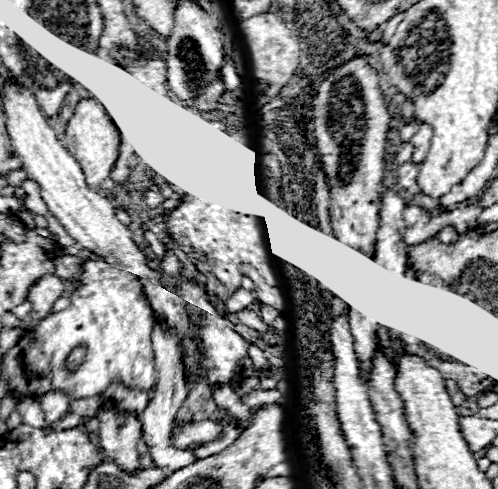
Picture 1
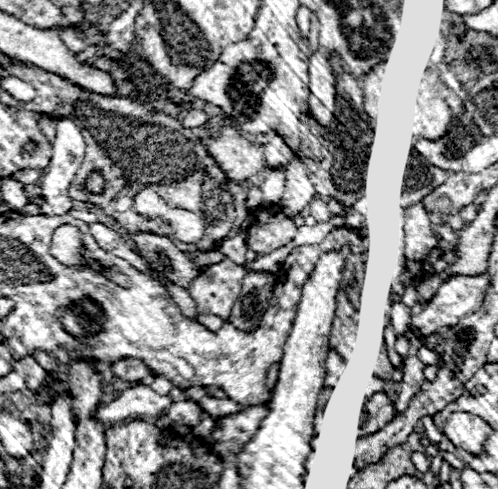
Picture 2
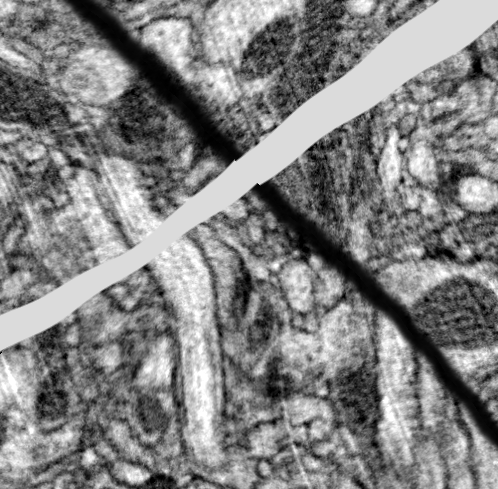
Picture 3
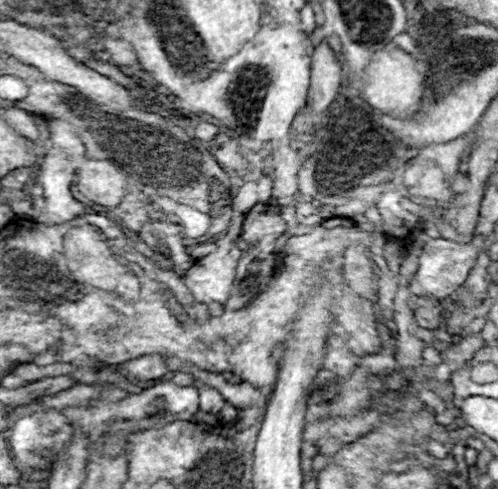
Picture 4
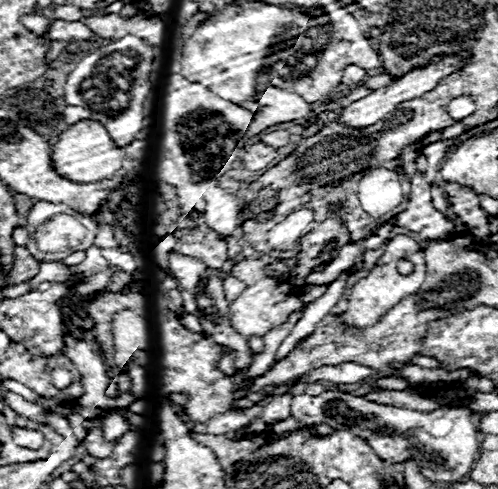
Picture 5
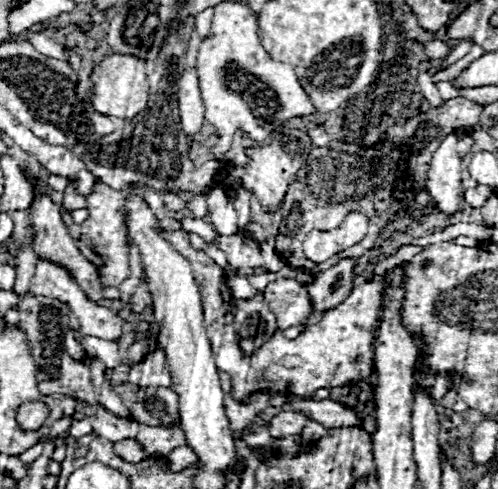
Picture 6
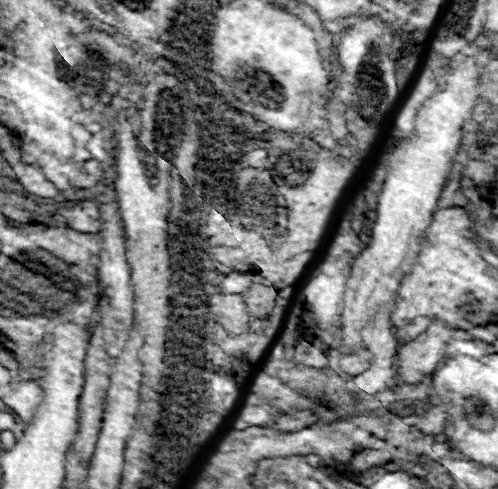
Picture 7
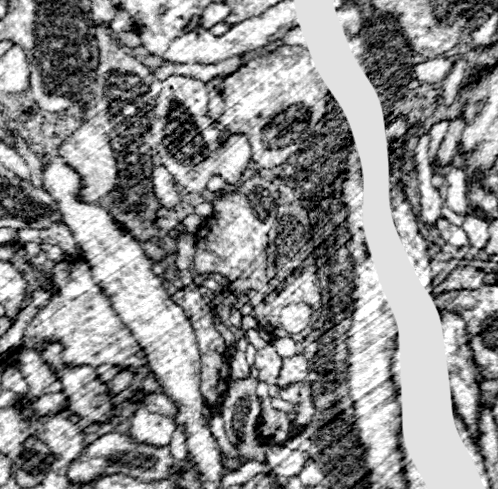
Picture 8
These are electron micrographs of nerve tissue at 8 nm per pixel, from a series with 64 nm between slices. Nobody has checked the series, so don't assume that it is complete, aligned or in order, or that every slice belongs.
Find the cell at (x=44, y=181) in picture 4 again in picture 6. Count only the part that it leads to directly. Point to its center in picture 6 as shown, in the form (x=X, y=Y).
(x=444, y=182)

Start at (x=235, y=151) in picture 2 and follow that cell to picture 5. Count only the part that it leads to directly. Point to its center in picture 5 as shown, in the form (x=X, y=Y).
(x=260, y=157)

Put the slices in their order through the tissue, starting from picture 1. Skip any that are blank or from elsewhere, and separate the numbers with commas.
1, 7, 8, 3, 6, 2, 4, 5

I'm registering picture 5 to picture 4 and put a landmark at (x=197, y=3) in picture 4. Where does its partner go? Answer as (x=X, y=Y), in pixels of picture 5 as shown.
(x=255, y=44)

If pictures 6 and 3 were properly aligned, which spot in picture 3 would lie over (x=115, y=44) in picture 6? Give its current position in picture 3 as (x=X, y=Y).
(x=81, y=37)

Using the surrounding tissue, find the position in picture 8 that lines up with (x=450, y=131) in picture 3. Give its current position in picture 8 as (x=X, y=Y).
(x=489, y=162)

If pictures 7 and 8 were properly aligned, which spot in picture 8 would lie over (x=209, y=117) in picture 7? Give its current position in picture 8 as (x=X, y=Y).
(x=327, y=155)

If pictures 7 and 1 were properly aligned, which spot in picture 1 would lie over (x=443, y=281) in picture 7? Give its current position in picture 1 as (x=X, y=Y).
(x=109, y=325)

